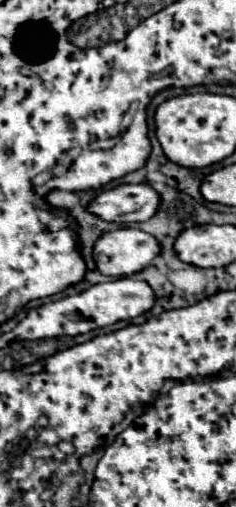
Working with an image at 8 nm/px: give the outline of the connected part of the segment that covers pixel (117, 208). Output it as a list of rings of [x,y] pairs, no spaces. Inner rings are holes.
[[[118,185],[110,191],[100,193],[88,209],[104,221],[134,223],[148,221],[160,207],[160,193],[148,185]]]

